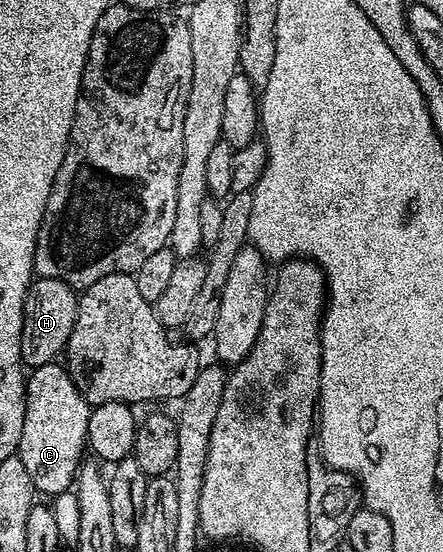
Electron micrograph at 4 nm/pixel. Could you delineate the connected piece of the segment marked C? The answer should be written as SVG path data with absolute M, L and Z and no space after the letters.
M54 362L32 369L25 382L25 413L23 414L23 434L19 438L16 455L20 456L27 474L31 474L31 482L37 487L38 493L46 492L49 496L57 496L74 487L77 471L80 470L87 456L87 422L91 406L85 400L81 389L69 377L68 367Z

